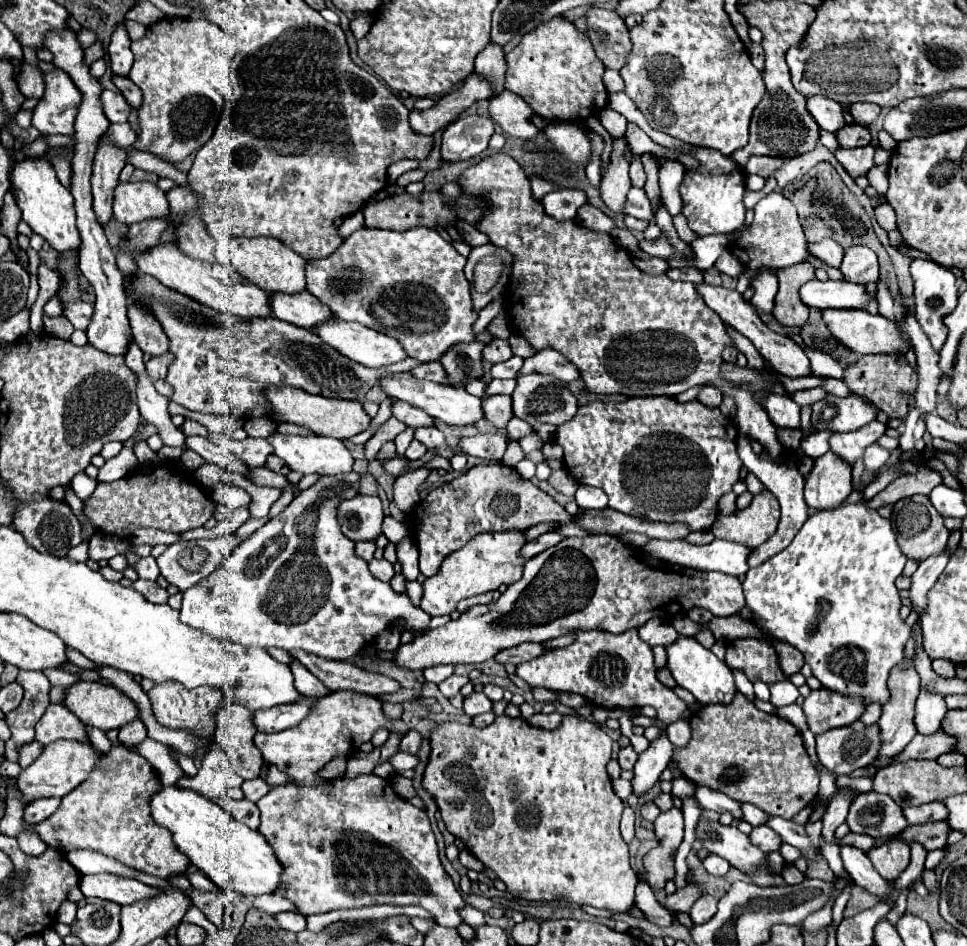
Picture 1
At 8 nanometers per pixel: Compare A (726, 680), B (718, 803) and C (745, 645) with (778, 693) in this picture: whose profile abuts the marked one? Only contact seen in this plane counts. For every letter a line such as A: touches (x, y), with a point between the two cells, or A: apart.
A: apart
B: apart
C: touches (777, 680)

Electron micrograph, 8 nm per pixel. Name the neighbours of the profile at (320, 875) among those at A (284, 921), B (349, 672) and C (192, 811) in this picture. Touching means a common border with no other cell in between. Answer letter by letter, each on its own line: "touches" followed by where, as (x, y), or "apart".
A: touches (302, 914)
B: touches (355, 692)
C: touches (275, 858)

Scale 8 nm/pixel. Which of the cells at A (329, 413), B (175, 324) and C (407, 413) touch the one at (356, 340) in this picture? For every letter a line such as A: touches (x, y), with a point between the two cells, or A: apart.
A: apart
B: touches (343, 354)
C: apart

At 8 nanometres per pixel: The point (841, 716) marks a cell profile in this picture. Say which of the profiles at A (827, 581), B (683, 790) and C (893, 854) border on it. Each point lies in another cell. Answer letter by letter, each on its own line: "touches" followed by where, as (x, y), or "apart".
A: touches (845, 694)
B: apart
C: apart

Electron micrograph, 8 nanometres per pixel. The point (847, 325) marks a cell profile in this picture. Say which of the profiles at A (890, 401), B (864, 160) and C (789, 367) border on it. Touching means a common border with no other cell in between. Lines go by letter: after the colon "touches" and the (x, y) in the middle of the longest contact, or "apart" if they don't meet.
A: touches (877, 353)
B: apart
C: apart

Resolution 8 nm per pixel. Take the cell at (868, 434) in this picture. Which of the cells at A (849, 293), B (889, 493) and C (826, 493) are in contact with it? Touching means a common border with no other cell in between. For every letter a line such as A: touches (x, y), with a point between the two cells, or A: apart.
A: apart
B: apart
C: touches (840, 458)

